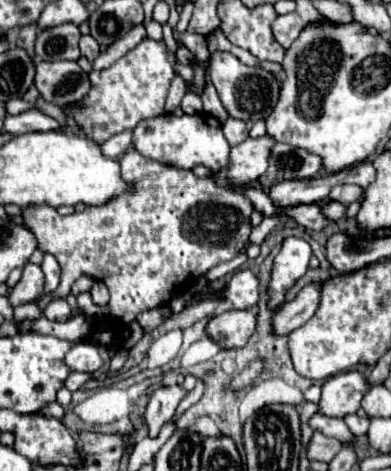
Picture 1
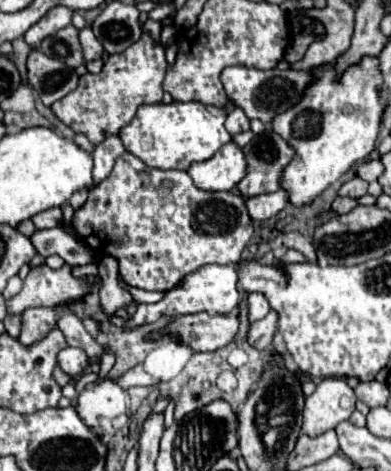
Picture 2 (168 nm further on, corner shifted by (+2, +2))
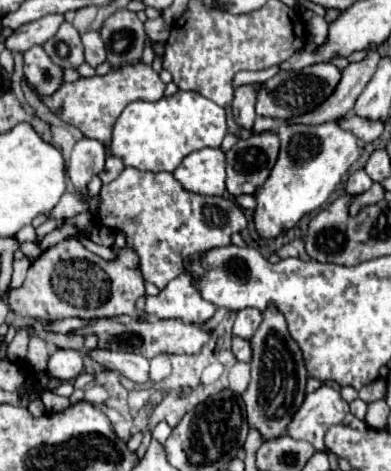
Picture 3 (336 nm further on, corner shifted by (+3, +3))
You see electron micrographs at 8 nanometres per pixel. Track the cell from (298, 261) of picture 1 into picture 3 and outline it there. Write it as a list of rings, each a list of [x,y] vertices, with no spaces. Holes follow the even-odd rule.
[[[244,308],[236,314],[232,334],[238,336],[238,338],[244,338],[244,340],[250,340],[252,334],[256,332],[256,328],[260,326],[260,322],[262,322],[262,312],[260,310]]]

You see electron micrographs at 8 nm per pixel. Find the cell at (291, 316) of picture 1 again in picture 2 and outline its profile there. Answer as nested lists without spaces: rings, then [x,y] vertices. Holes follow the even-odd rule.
[[[271,309],[265,319],[251,325],[249,343],[257,349],[267,349],[267,347],[271,347],[275,333],[277,333],[277,311]]]

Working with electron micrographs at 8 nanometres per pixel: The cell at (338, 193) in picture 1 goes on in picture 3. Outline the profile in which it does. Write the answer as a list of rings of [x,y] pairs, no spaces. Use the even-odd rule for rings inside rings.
[[[360,168],[354,174],[350,174],[350,178],[346,182],[346,192],[356,196],[356,194],[362,194],[364,190],[368,190],[370,186],[372,186],[372,178],[364,172],[364,168]]]

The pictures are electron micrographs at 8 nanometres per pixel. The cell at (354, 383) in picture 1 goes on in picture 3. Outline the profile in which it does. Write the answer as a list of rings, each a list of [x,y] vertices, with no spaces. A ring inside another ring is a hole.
[[[322,384],[316,392],[304,398],[300,410],[292,416],[286,434],[310,442],[316,450],[324,450],[324,434],[330,426],[340,424],[346,414],[348,402],[342,400],[340,390]]]

